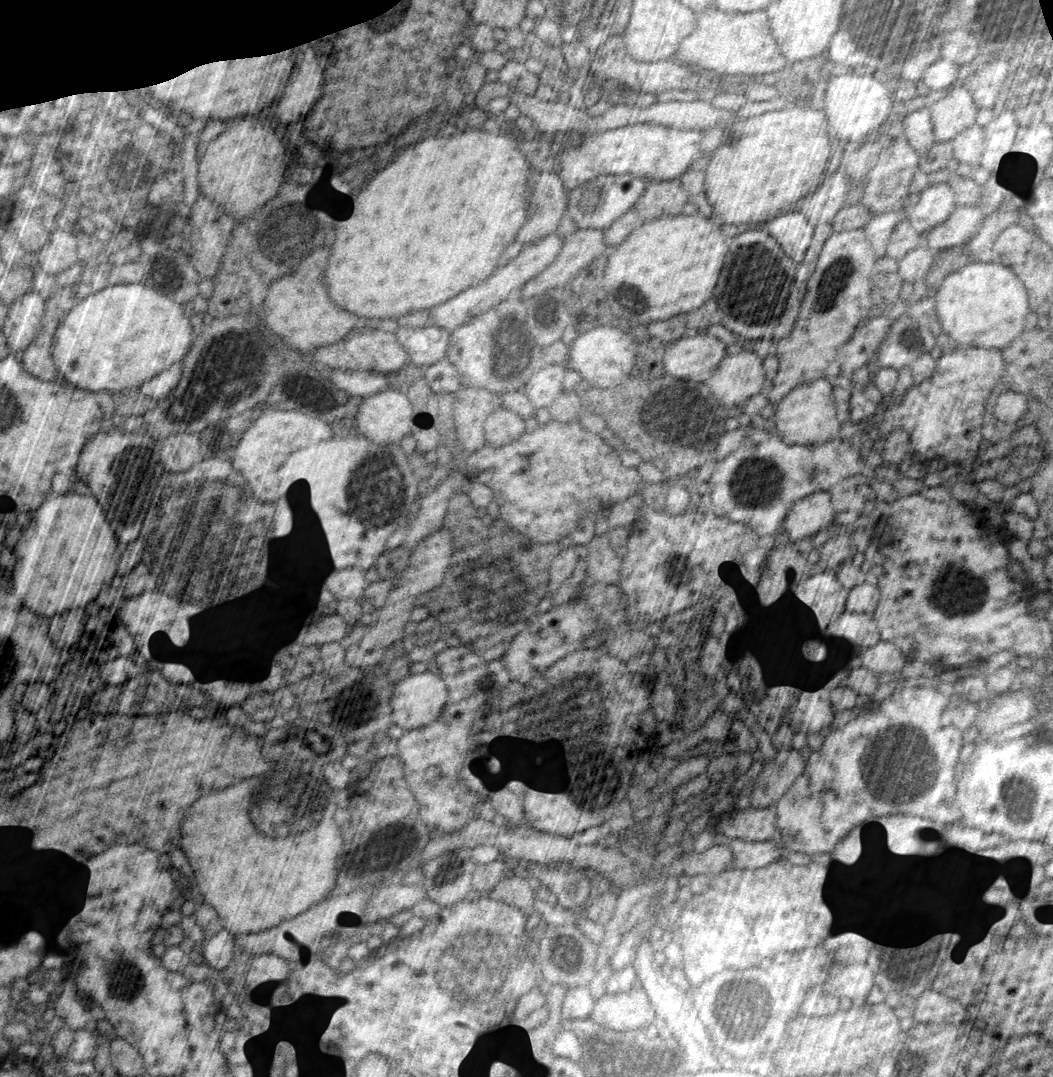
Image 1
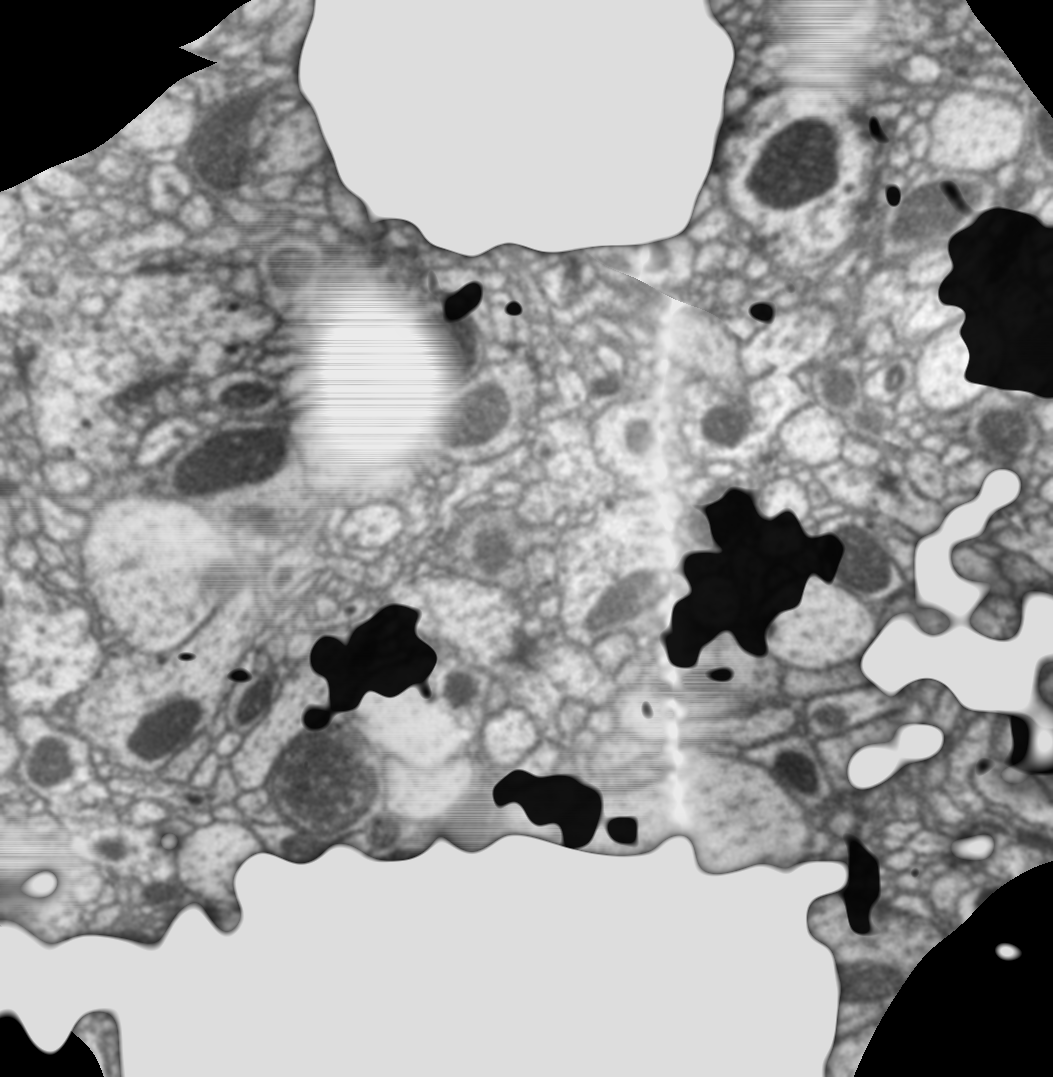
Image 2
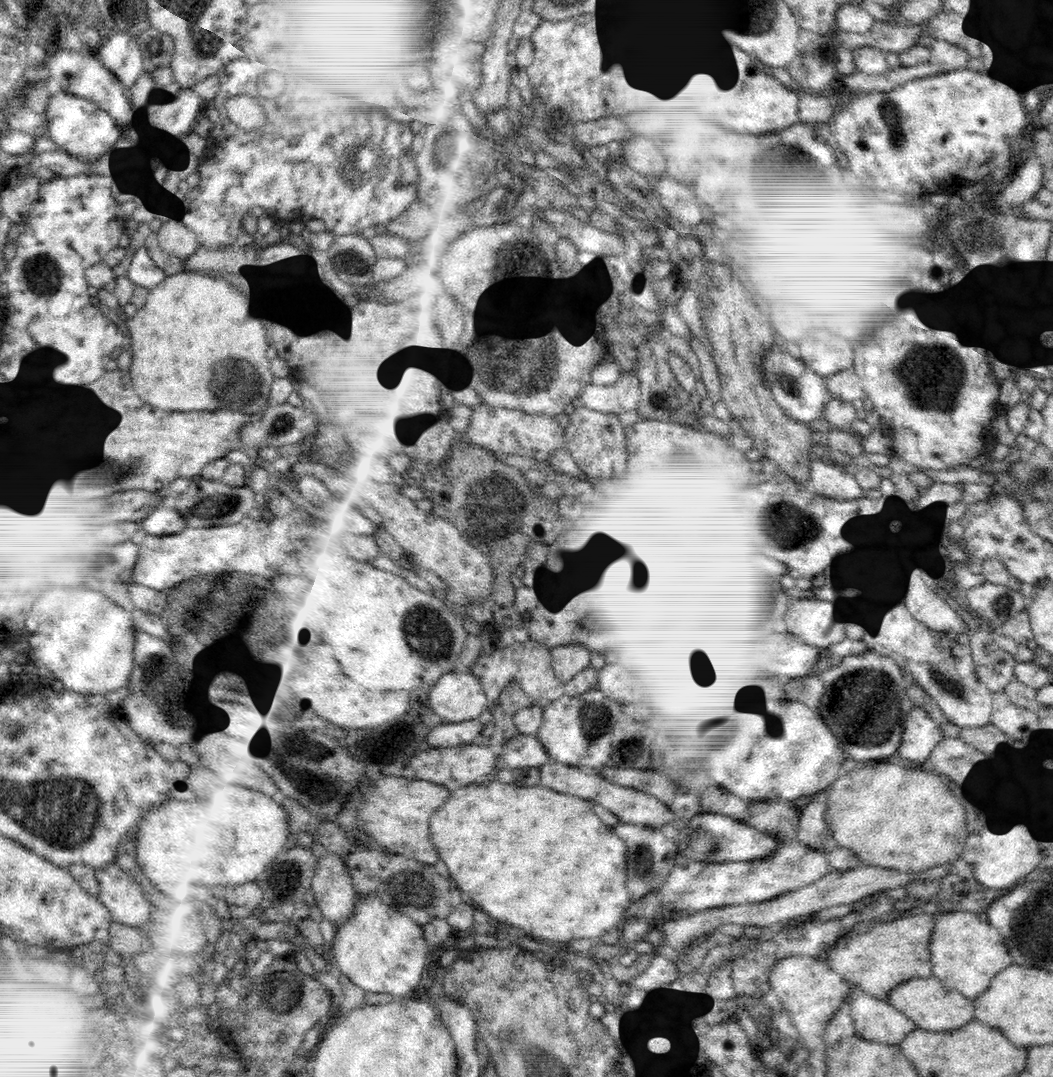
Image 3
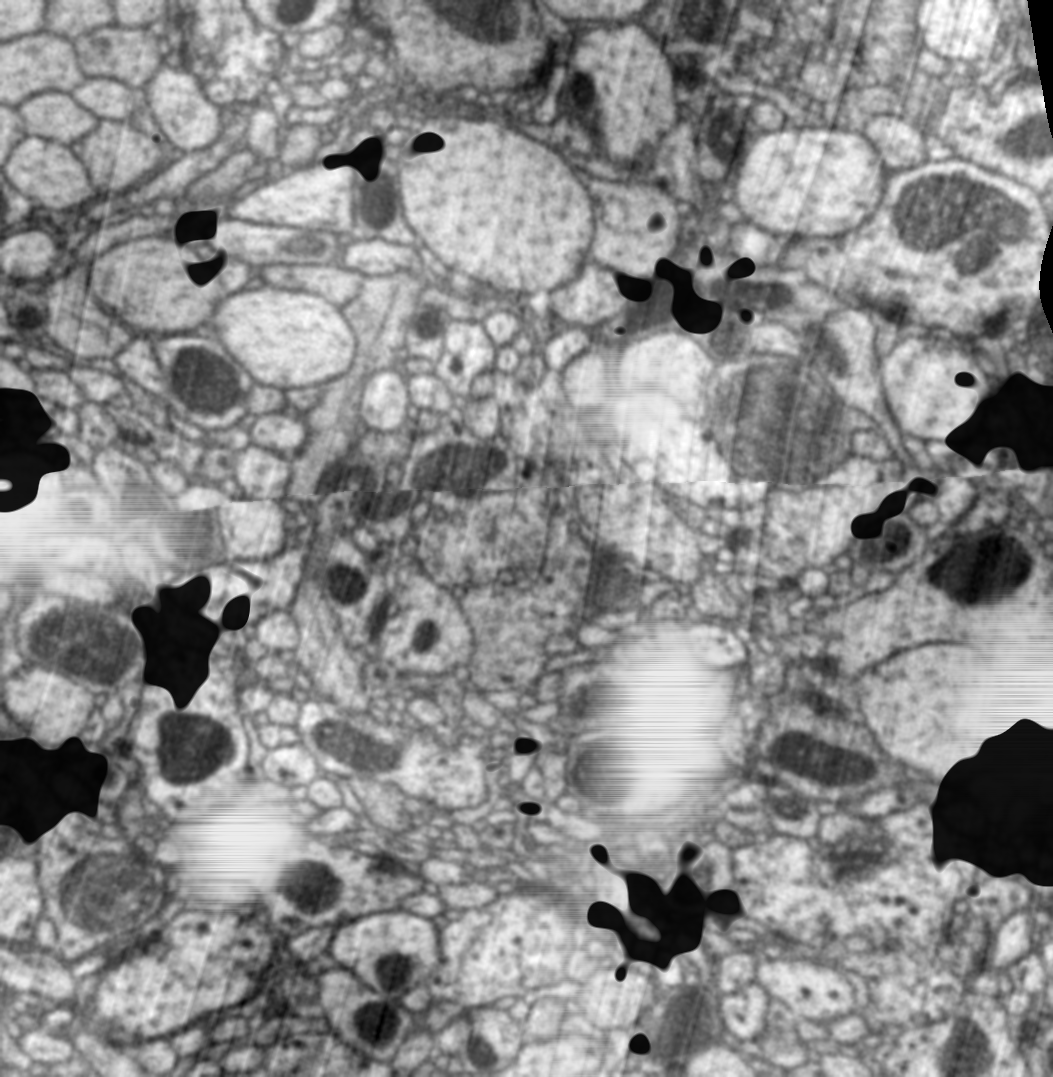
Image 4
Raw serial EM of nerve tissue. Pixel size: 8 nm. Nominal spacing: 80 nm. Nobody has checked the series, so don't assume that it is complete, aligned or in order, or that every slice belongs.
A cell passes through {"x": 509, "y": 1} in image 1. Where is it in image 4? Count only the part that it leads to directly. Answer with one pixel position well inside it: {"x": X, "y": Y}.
{"x": 316, "y": 44}

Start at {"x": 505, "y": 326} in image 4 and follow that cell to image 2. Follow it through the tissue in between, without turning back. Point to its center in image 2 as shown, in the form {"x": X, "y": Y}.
{"x": 611, "y": 753}

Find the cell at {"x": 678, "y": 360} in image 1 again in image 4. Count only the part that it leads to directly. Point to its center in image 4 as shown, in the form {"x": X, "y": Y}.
{"x": 276, "y": 430}

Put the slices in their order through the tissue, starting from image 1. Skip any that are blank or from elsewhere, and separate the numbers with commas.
1, 3, 2, 4

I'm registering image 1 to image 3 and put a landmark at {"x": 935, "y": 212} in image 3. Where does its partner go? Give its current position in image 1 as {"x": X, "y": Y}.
{"x": 1032, "y": 718}

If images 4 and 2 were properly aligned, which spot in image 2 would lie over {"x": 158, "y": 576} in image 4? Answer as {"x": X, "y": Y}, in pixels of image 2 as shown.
{"x": 858, "y": 324}

